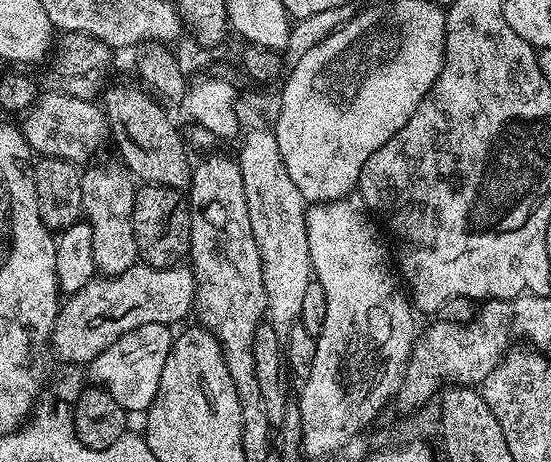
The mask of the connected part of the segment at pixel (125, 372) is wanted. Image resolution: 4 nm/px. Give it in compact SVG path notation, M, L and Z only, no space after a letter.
M145 323L143 327L137 327L121 339L114 341L105 351L101 351L91 362L91 377L96 386L102 387L121 403L121 407L128 414L146 414L147 408L153 403L157 395L157 387L161 383L161 370L165 368L165 359L169 359L172 330L161 323Z

